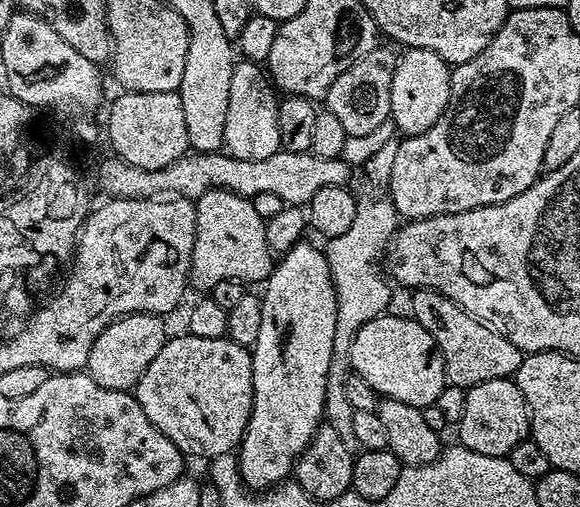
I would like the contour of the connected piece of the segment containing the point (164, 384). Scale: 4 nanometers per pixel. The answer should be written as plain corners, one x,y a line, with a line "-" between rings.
181,334
167,339
166,344
152,358
152,366
144,370
136,395
148,422
160,430
187,457
213,458
225,452
234,452
242,444
242,435
252,414
252,352
245,344
232,342
226,336
220,338
196,338

